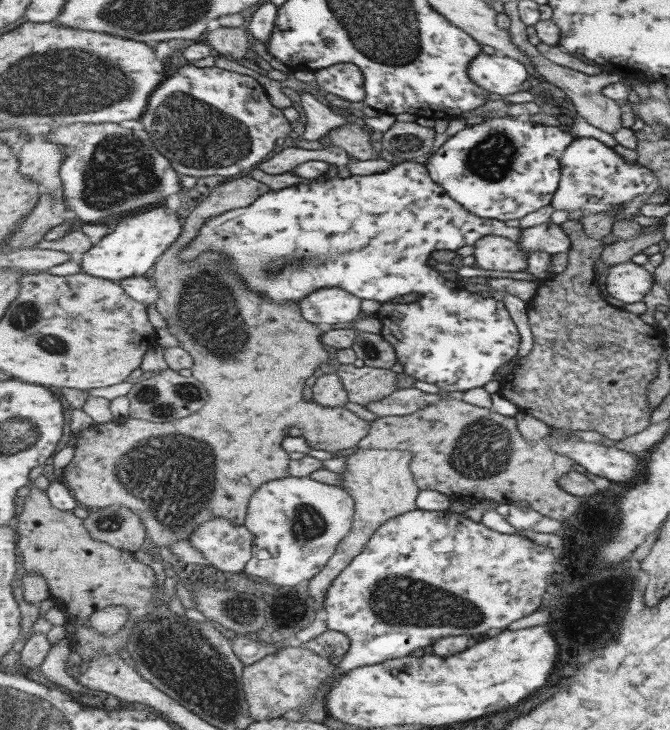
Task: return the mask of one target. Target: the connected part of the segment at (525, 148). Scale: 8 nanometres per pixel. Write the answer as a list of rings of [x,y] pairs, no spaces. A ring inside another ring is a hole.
[[[495,118],[483,124],[469,124],[453,136],[430,156],[426,164],[432,179],[440,184],[469,212],[480,217],[497,220],[519,220],[539,208],[551,204],[556,192],[560,190],[562,168],[561,158],[568,150],[575,136],[561,130],[558,126],[539,124],[527,118]]]

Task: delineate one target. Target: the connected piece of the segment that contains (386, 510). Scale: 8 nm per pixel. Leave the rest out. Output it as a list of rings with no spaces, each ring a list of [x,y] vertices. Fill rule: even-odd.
[[[357,446],[355,452],[347,455],[346,471],[339,473],[342,477],[342,487],[356,501],[356,511],[353,526],[349,534],[338,544],[336,554],[327,563],[310,585],[310,591],[316,600],[320,617],[324,616],[324,598],[334,580],[352,563],[352,560],[364,551],[365,545],[375,534],[375,531],[388,520],[396,516],[417,510],[417,500],[420,496],[420,486],[411,469],[414,454],[403,449],[364,449]]]

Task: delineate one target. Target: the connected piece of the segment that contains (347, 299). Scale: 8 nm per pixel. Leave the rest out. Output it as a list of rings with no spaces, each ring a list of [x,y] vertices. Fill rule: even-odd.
[[[320,288],[300,300],[300,309],[311,323],[322,326],[351,322],[361,312],[361,297],[342,288]]]

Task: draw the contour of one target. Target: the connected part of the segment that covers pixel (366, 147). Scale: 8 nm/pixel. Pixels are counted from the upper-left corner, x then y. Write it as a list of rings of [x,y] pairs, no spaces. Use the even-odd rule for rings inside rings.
[[[350,119],[340,127],[331,129],[319,141],[327,146],[338,146],[346,150],[350,157],[358,161],[379,160],[383,158],[382,152],[377,153],[371,146],[371,132],[365,126],[353,123]]]

